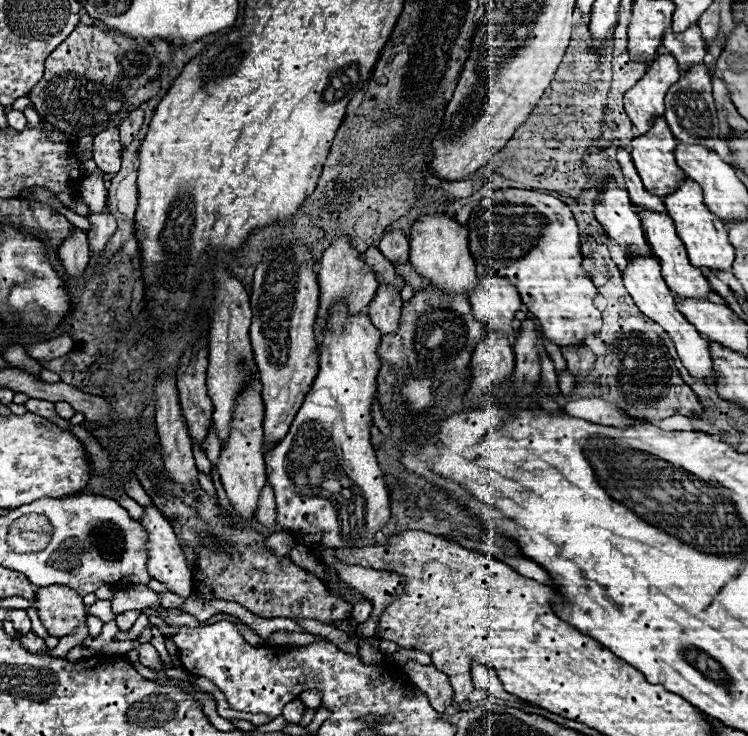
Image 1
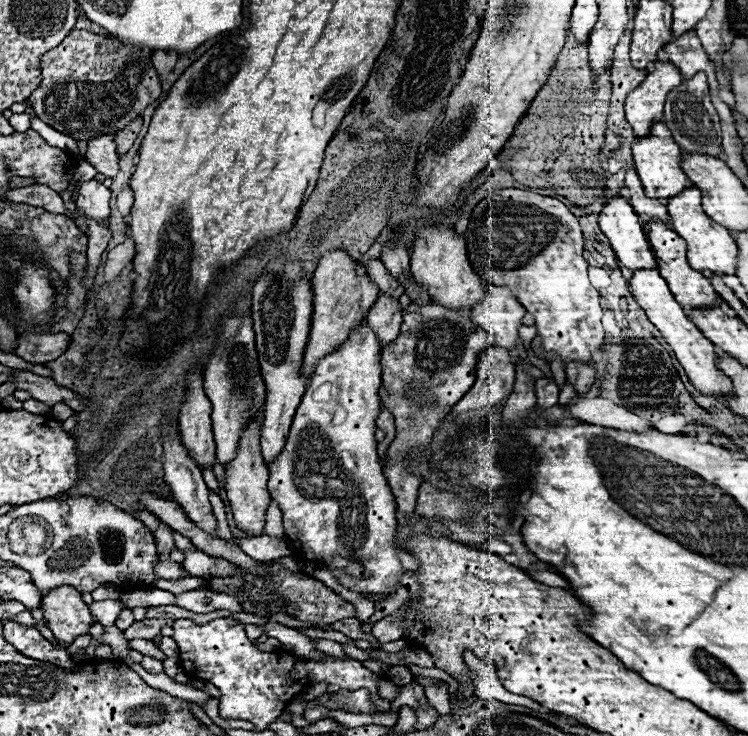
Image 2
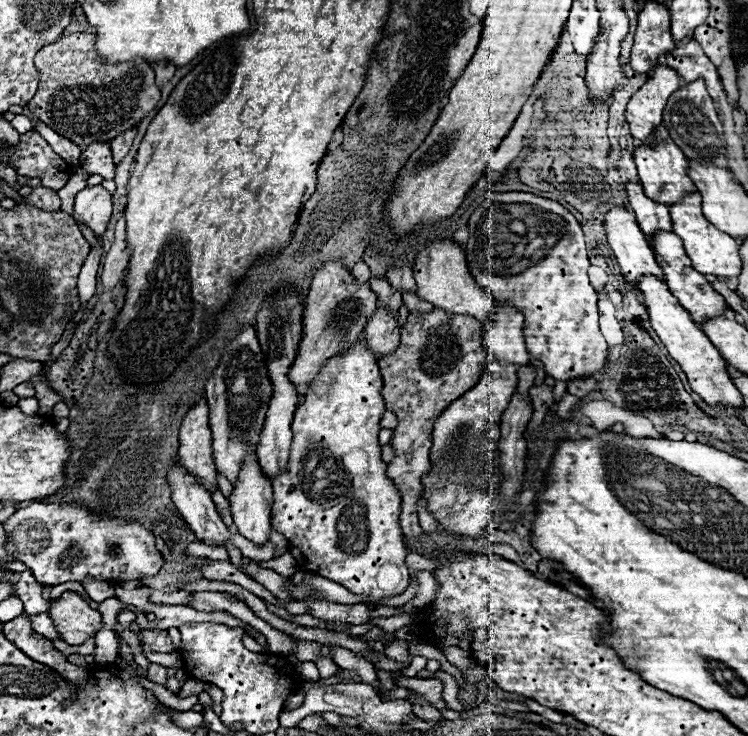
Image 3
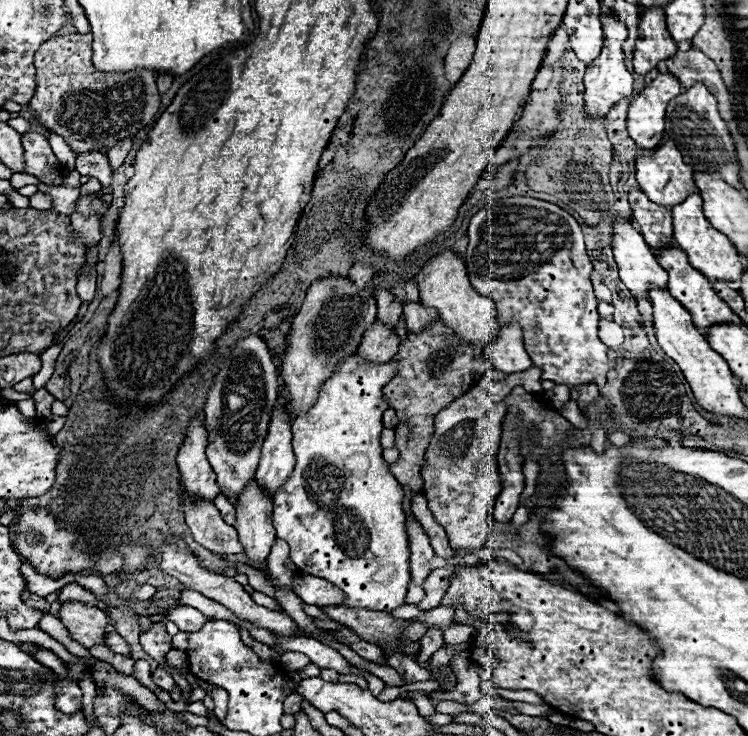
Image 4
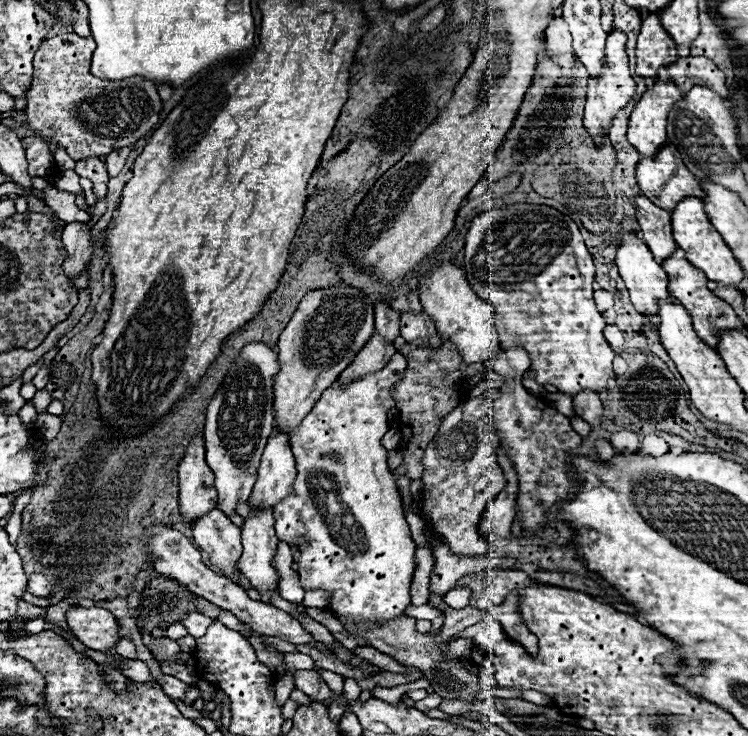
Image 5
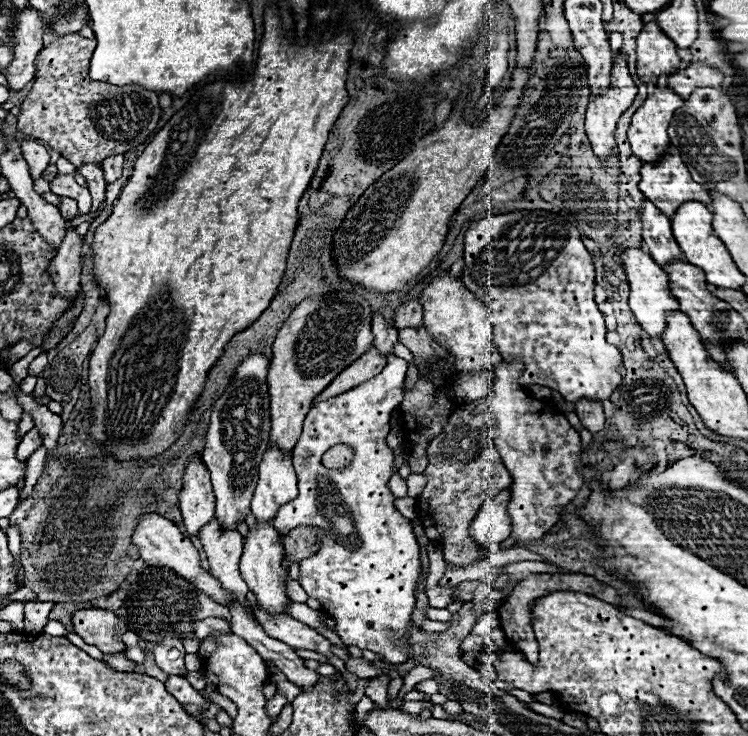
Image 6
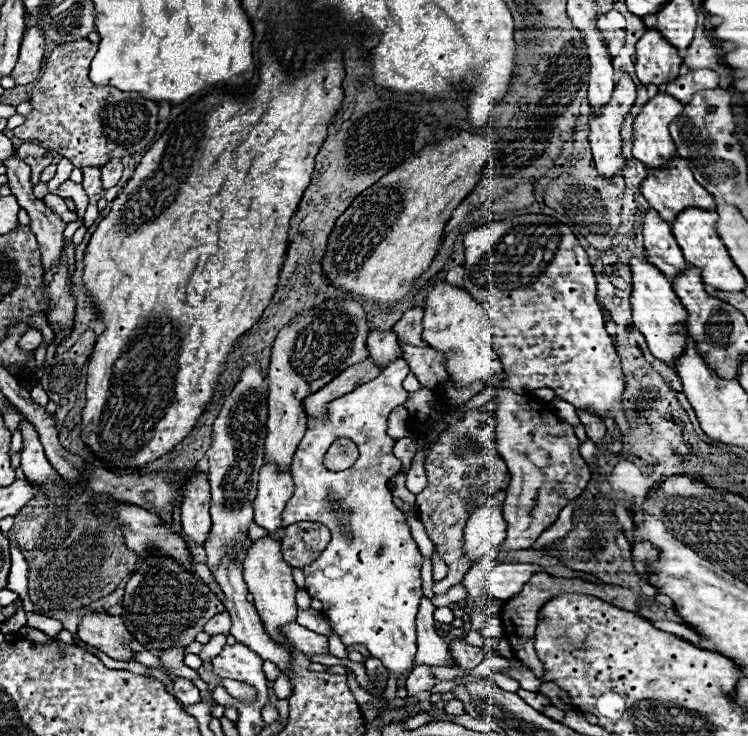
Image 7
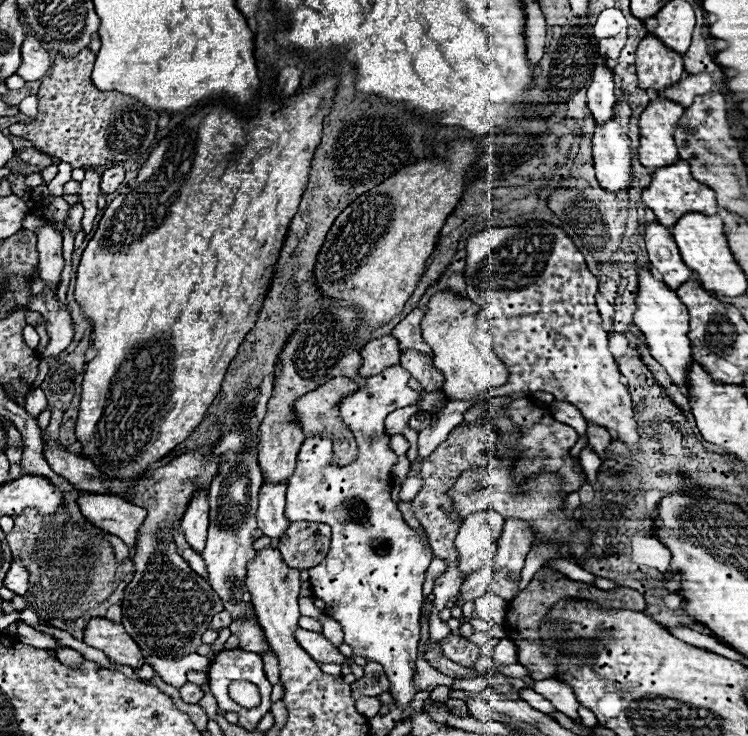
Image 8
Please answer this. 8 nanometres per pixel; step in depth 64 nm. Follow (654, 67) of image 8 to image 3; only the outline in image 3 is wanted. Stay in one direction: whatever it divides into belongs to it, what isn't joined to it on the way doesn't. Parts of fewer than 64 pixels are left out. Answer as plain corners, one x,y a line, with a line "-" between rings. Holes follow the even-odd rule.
646,2
638,14
638,28
634,34
634,46
630,54
630,64
636,72
644,74
660,54
670,52
676,46
670,34
670,10
660,2

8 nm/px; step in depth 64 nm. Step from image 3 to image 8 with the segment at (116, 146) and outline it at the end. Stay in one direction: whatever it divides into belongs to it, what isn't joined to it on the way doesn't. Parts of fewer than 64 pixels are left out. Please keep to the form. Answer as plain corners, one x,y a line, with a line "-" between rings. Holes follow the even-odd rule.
112,166
112,168
108,168
108,170
102,172
102,184
100,184
100,188
102,188
104,194
112,194
122,180
124,180
124,168
122,166

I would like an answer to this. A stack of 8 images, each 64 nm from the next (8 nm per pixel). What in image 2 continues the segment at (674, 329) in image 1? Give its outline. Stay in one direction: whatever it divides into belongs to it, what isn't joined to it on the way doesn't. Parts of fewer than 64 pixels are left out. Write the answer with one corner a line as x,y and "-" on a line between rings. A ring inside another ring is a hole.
642,268
642,270
634,270
632,278
628,280
628,288
632,292
632,296
636,298
636,302
642,306
642,310
646,312
646,316
650,318
650,322
664,334
664,338
668,340
668,344
672,346
676,358
680,360
682,368
686,370
690,382
702,392
702,394
714,394
714,396
724,396
730,392
730,378
726,378
720,370
716,370
716,352
714,352
714,344
708,342
708,338
704,338
704,334
686,318
686,312
682,310
682,306
676,302
674,294
670,294
666,282
660,278
658,268

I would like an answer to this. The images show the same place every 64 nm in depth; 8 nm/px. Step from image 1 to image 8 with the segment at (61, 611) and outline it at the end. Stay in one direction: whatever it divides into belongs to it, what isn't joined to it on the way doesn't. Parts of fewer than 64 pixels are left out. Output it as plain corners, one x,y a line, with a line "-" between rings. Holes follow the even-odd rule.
92,618
84,628
84,642
102,650
110,660
116,660
126,666
142,666
144,658
132,642
130,634
126,634
120,622
112,622
106,618

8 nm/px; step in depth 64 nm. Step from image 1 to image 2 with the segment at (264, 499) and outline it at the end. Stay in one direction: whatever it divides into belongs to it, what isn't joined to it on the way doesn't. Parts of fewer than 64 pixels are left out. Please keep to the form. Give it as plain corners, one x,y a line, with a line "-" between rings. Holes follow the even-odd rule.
270,500
264,516
264,532
270,536
284,536
284,528
280,522
280,508
274,500

